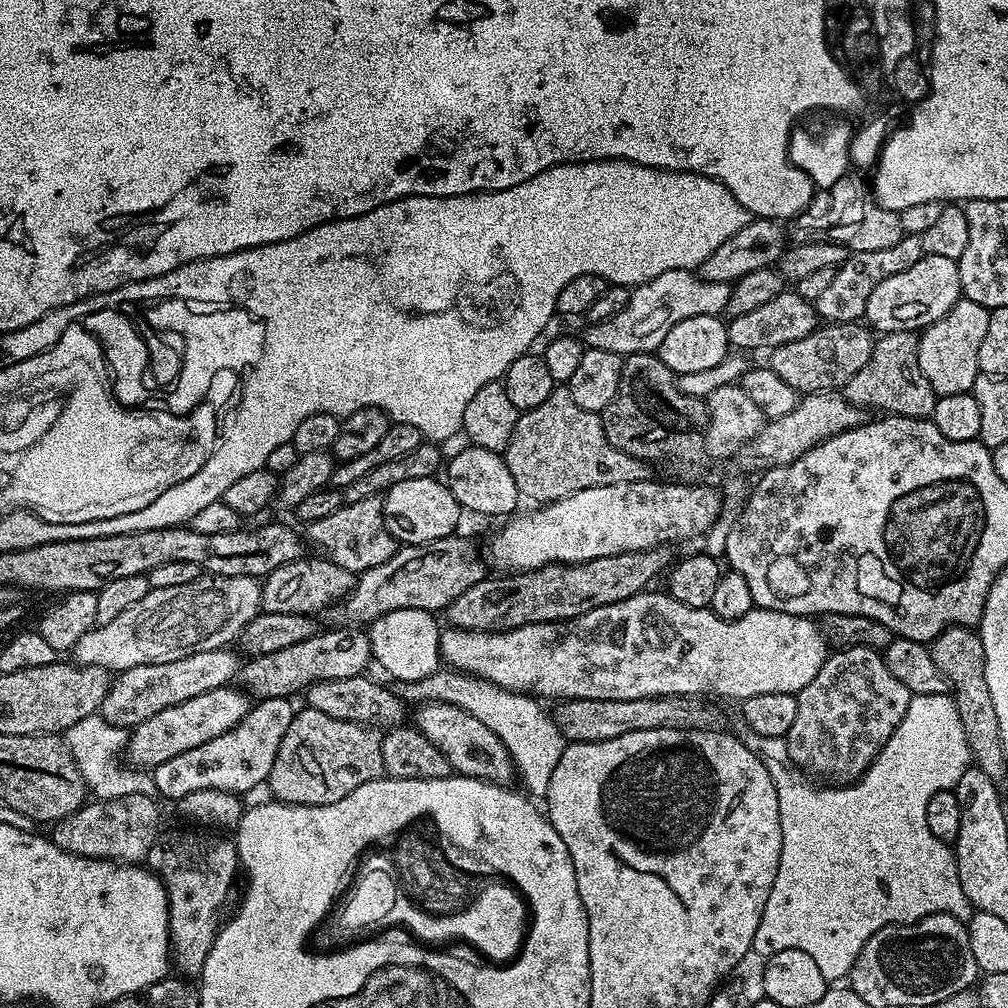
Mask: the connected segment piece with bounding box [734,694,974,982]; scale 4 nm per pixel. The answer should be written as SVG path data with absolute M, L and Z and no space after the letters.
M951 695L913 696L906 718L898 722L898 730L890 734L886 746L860 779L851 784L821 786L809 778L788 757L785 737L766 738L742 722L737 723L734 734L766 766L778 794L782 822L782 858L762 910L762 922L758 922L758 934L754 934L755 955L767 958L782 950L806 950L822 970L822 978L840 982L851 973L862 946L887 924L912 924L936 912L947 912L965 922L972 917L972 903L962 890L962 882L958 882L955 851L945 841L934 838L930 826L926 826L926 802L934 794L955 789L958 778L973 763L966 730Z

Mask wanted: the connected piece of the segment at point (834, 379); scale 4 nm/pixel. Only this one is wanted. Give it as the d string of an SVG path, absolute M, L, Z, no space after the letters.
M863 323L828 324L817 327L815 332L806 334L806 338L798 338L798 342L786 342L771 349L770 366L774 374L778 374L782 382L794 386L798 394L840 390L866 366L873 343L873 333Z

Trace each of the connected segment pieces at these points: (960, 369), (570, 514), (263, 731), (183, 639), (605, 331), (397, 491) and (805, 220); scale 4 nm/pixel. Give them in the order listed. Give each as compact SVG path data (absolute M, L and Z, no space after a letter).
M961 298L945 316L938 318L938 322L919 333L916 341L918 366L922 366L922 374L926 374L926 382L930 382L937 397L971 392L974 382L981 376L978 349L982 347L982 337L990 323L988 313L989 309L978 302Z
M655 478L639 480L638 482L630 482L629 484L615 484L614 486L594 486L586 490L578 490L574 494L570 494L561 500L554 500L545 503L543 506L536 506L533 512L521 511L519 514L513 515L511 518L505 519L504 524L492 536L492 541L488 544L488 560L487 563L497 569L500 574L515 574L518 572L530 571L534 568L545 567L547 564L584 564L590 559L606 558L607 555L626 554L630 551L645 551L648 548L658 547L660 545L672 546L675 540L688 540L691 536L696 538L703 537L704 533L712 523L720 516L720 506L722 496L719 491L716 492L712 488L703 488L700 484L659 484Z
M287 696L256 700L246 718L242 718L234 730L226 730L226 734L218 734L218 738L210 738L210 742L202 742L202 746L194 746L194 750L186 750L186 754L174 754L174 758L151 769L157 793L164 795L169 802L175 802L196 790L245 794L254 791L259 784L261 787L274 766L274 758L278 758L282 738L286 738L286 730L294 715L292 703Z
M201 575L194 582L186 582L186 586L166 586L166 590L153 588L142 598L142 602L134 602L130 610L122 610L118 618L105 624L97 624L70 649L70 656L77 664L105 668L110 674L125 672L134 666L161 664L162 662L178 662L178 658L186 658L186 654L194 654L202 650L218 650L227 648L239 637L240 631L249 622L259 616L261 581L255 576L214 576Z
M686 268L666 270L666 274L650 278L650 282L635 285L629 291L626 306L622 306L614 318L588 324L582 340L589 348L606 350L621 358L643 352L655 353L662 346L662 338L666 338L666 334L670 334L671 328L678 326L678 322L699 316L720 316L728 307L731 293L732 285L706 282L695 271Z
M436 476L426 478L410 478L410 482L398 482L398 486L390 486L382 496L384 502L384 517L386 518L386 530L395 538L397 545L429 544L435 540L441 540L453 535L460 524L462 509L460 503L450 494L447 483Z
M849 170L842 178L821 187L813 195L812 201L797 216L792 217L786 232L792 244L840 244L849 253L882 250L894 246L906 235L900 213L882 207L856 170Z

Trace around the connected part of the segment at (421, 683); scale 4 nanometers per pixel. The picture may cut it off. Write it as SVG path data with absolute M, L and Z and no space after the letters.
M441 670L421 680L413 680L403 685L402 696L411 702L446 702L474 714L478 722L483 722L498 738L512 759L512 766L518 780L521 780L523 791L529 797L547 797L550 778L554 775L554 766L562 758L566 741L558 726L552 721L537 697L527 692L511 692L499 688L494 682L481 680L479 676L469 676L455 670Z

